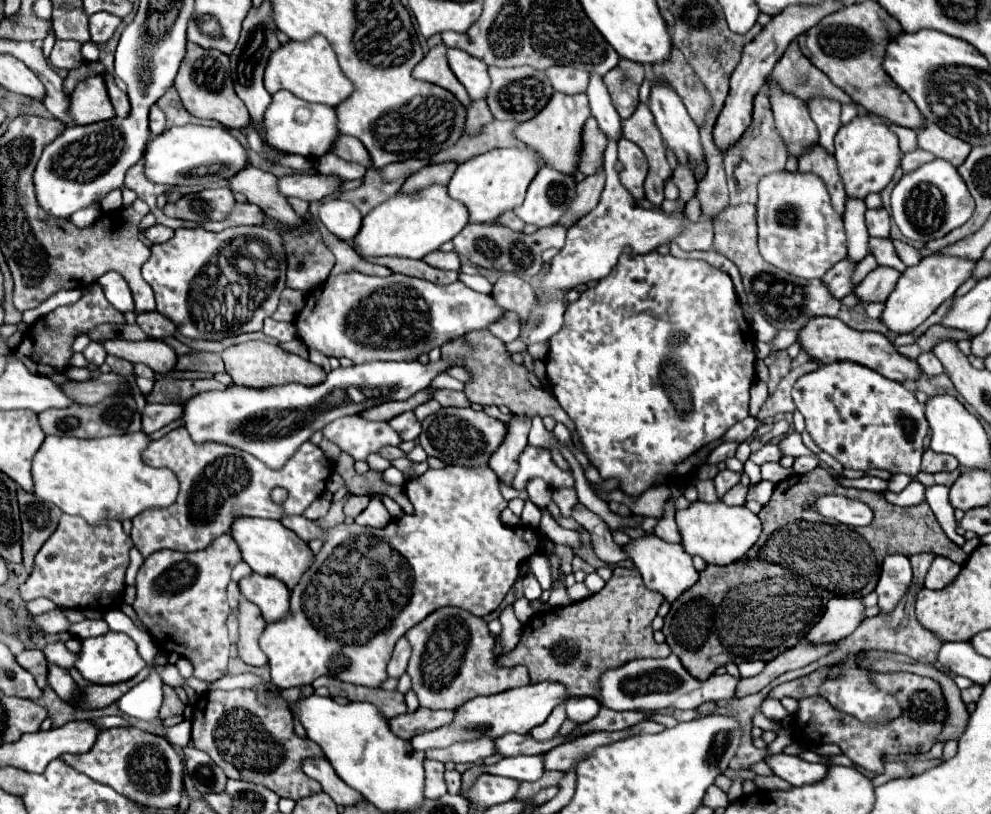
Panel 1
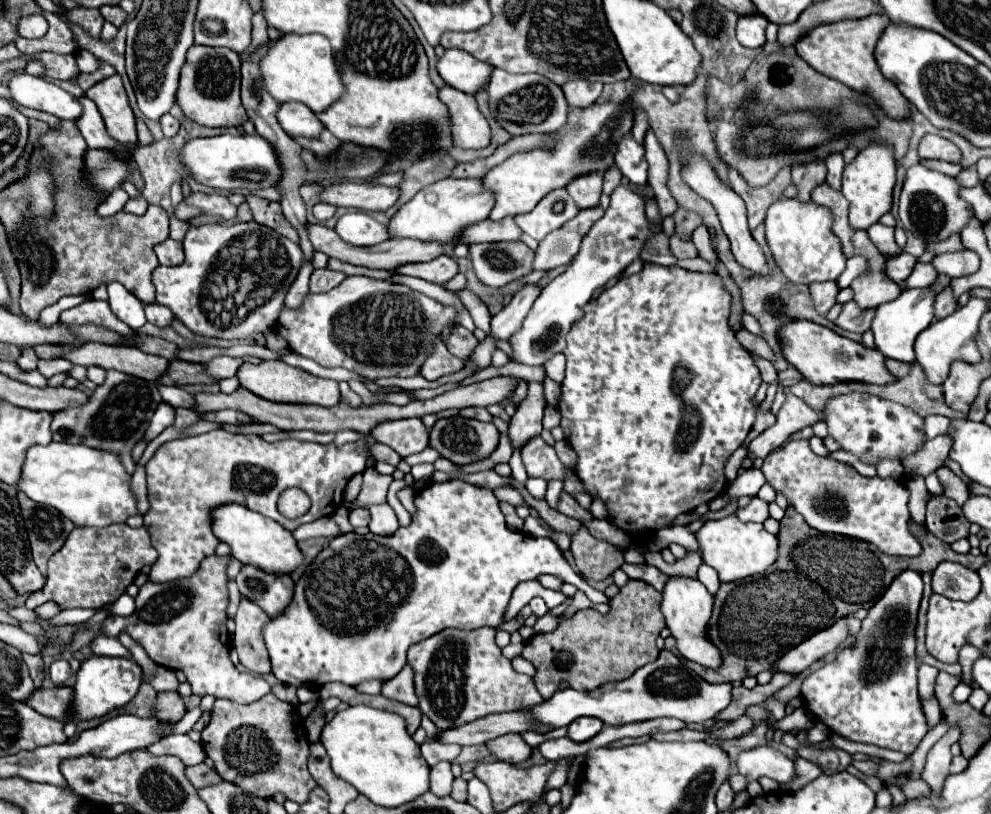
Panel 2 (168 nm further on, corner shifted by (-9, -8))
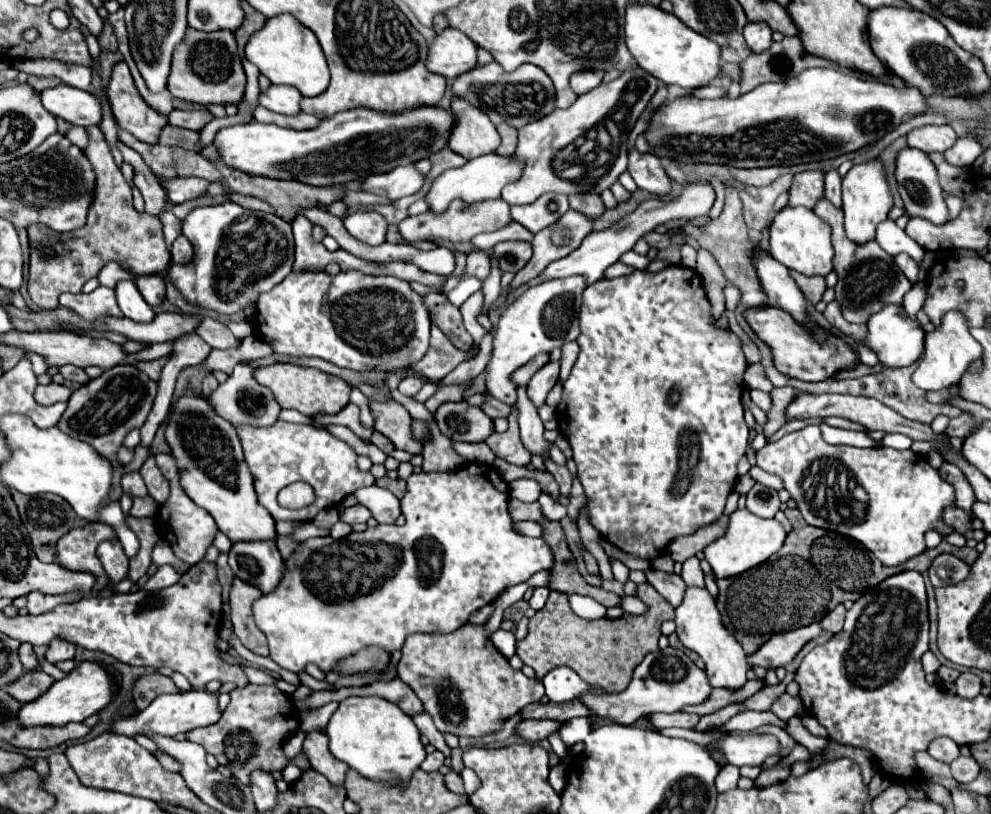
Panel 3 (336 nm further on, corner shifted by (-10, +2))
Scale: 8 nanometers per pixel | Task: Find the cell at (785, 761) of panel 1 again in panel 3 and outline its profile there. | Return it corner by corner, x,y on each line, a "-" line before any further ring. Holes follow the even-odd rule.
724,734
716,740
720,752
728,764
734,766
760,766
772,754
778,754
780,746
774,736
764,734

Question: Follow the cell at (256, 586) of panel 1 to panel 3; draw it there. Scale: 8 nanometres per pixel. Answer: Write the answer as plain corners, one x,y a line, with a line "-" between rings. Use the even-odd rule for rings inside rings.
276,540
234,542
232,548
230,548
230,552
228,552
228,564
230,564
232,572
234,572
240,580
258,586
264,594
266,594
266,592
272,592
272,590
278,586
278,582
280,582
280,578
282,578
282,574
284,574
284,560
282,560
282,556
280,556
280,552
278,552
278,548
276,548

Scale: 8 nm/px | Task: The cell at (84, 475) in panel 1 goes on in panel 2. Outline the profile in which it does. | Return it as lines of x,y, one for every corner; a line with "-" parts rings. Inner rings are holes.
51,442
49,446
29,448
23,480
17,484
17,490
39,504
57,508
75,526
109,526
139,514
137,496
131,490
131,476
125,472
119,456
81,444

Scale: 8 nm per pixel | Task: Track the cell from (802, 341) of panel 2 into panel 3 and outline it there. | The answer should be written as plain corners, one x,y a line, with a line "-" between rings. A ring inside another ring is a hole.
760,306
756,310
746,310
744,318
750,324
750,328
758,334
758,338
772,350
774,366
778,368
778,372
790,378
798,378
806,382
820,382
820,380
830,378
838,370
850,368
856,364
854,352
842,338
832,336
828,338
828,342
820,344
804,330
804,326
796,326
796,320
790,318
790,314
780,308

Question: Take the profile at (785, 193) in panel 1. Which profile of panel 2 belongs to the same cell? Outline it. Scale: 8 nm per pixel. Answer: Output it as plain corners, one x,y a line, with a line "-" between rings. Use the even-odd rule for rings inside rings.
779,198
767,210
765,218
765,236
771,248
775,264
781,272
795,284
813,284
837,280
843,270
847,258
843,256
839,238
833,234
833,216
827,206
819,206
803,202
799,198

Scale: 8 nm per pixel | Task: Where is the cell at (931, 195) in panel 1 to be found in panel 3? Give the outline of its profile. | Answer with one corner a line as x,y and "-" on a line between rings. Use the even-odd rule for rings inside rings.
902,148
896,156
896,184
898,184
898,192
904,200
904,208
908,212
908,216
920,216
926,218
934,224
944,224
948,218
948,208
944,202
944,194
942,188
938,184
938,174
936,174
936,166
928,160
928,156
922,150
916,148

